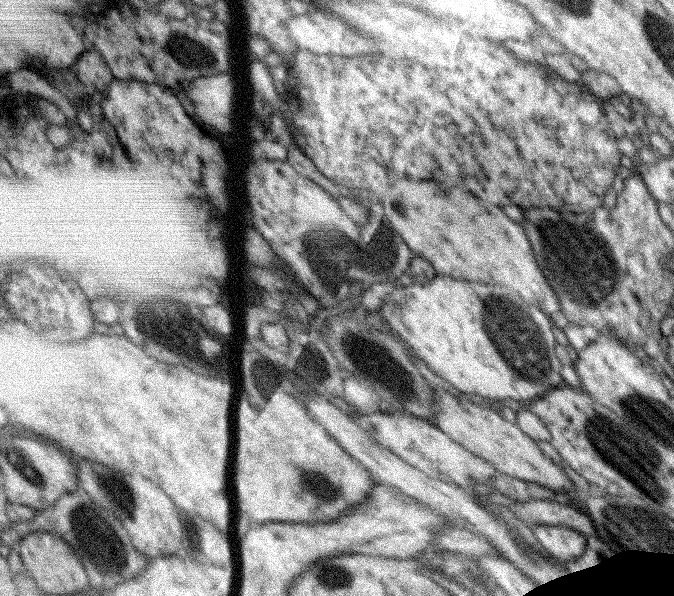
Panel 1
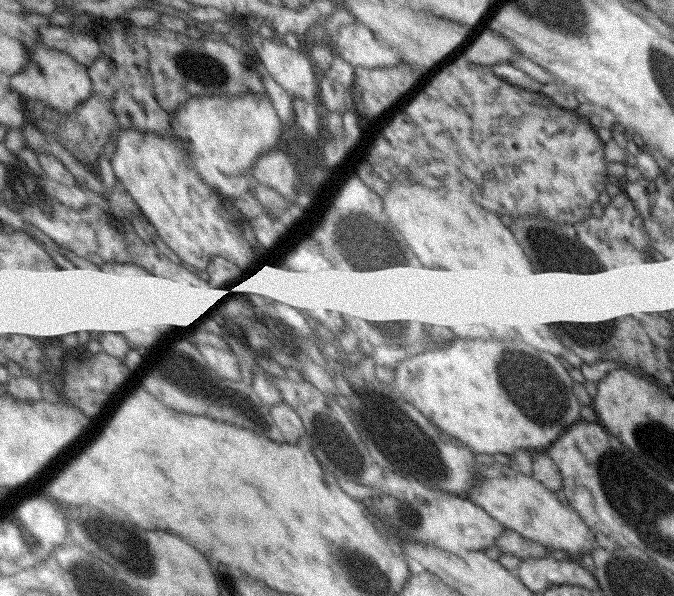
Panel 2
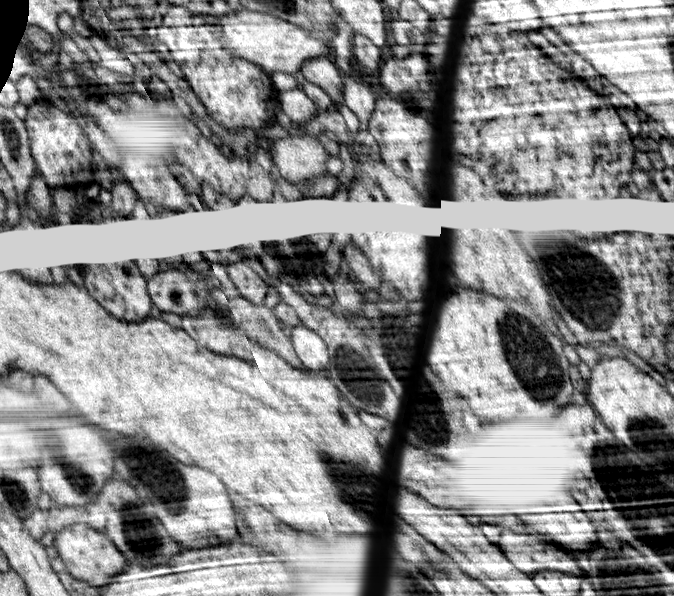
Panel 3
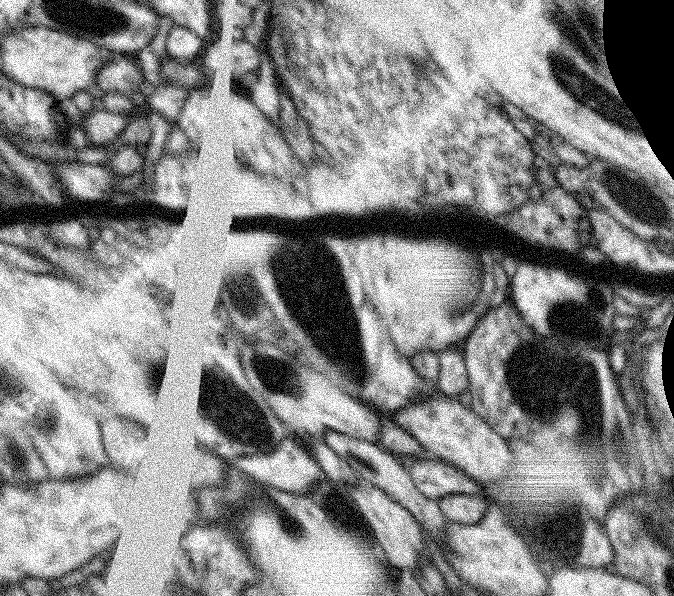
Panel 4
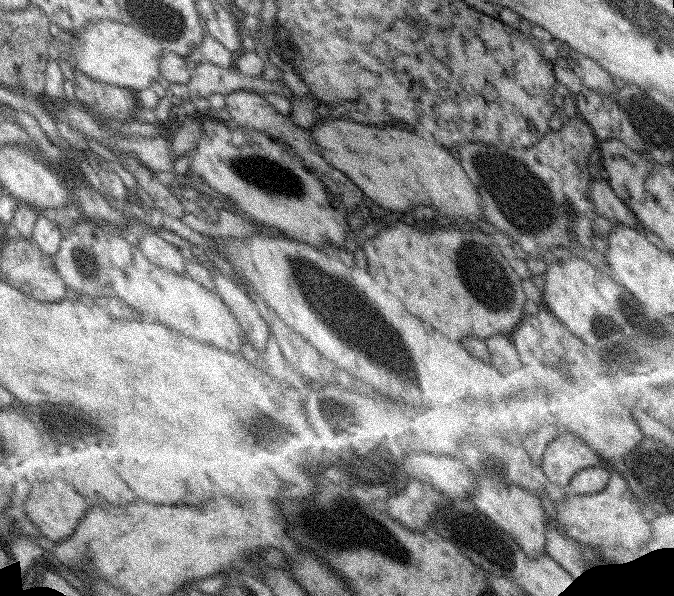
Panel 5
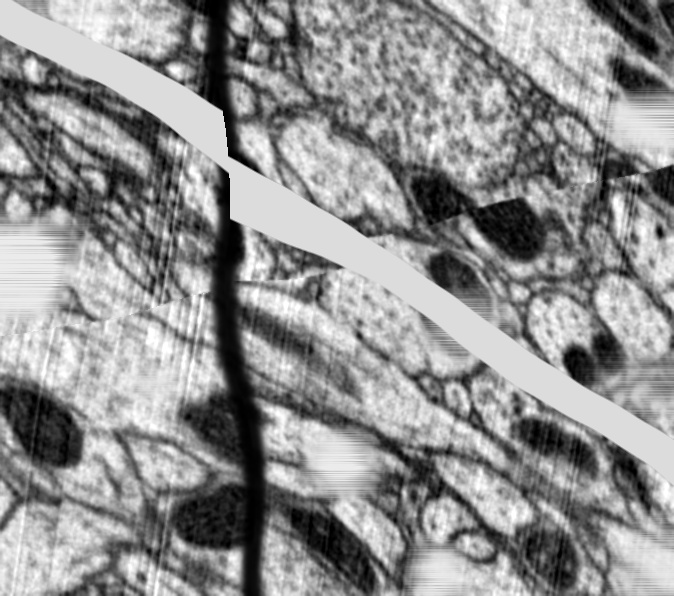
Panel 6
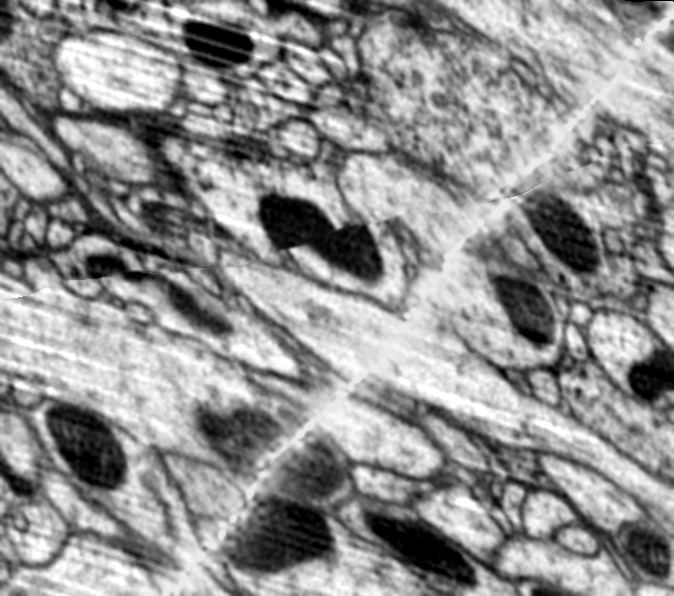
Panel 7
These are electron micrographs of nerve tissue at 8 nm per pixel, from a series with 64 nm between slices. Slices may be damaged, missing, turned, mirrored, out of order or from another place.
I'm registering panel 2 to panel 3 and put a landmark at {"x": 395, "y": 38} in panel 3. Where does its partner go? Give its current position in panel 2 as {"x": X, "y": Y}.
{"x": 330, "y": 99}

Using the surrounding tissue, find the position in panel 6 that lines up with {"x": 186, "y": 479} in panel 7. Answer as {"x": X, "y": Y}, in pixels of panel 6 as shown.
{"x": 138, "y": 452}

